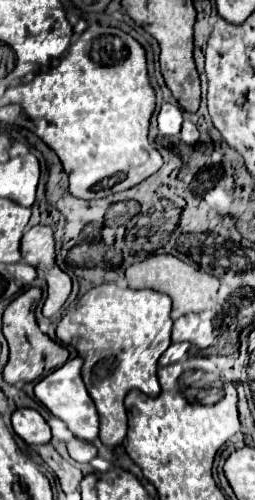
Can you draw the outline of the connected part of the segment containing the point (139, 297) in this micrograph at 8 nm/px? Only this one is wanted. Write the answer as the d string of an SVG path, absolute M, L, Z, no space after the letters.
M100 284L88 290L76 304L74 310L70 310L58 324L56 336L78 350L78 354L84 360L82 366L82 378L88 388L88 394L92 396L98 414L100 414L100 440L106 446L118 446L124 442L128 430L128 416L124 405L124 396L128 390L138 388L148 396L160 394L160 384L156 376L158 358L164 354L164 350L170 346L170 330L172 330L172 300L170 296L164 296L156 290L132 290L132 288L120 288L116 284Z

